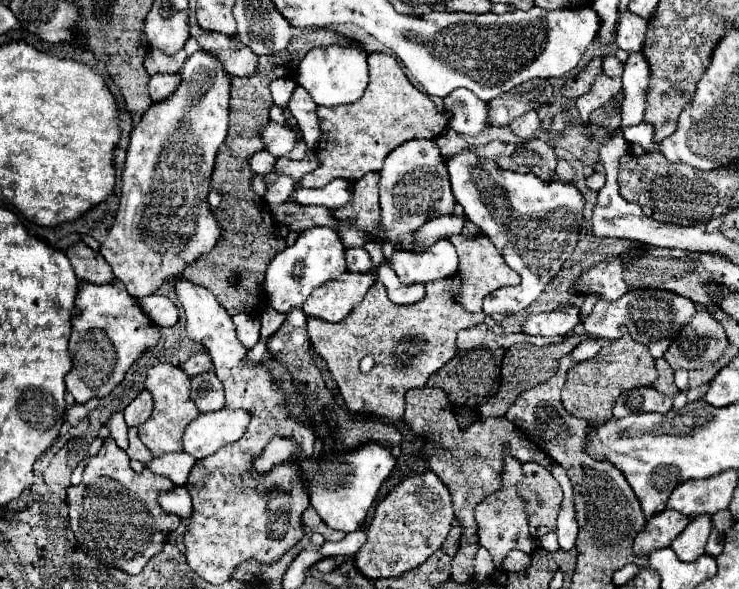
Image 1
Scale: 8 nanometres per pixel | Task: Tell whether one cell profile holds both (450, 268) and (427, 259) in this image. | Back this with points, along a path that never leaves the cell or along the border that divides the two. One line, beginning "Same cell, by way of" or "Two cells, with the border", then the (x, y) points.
Same cell, by way of (440, 260)

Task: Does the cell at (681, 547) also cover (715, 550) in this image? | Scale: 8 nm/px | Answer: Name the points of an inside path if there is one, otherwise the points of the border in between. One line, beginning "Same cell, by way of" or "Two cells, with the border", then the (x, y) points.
Two cells, with the border (705, 554), (705, 547), (708, 541), (710, 527)

